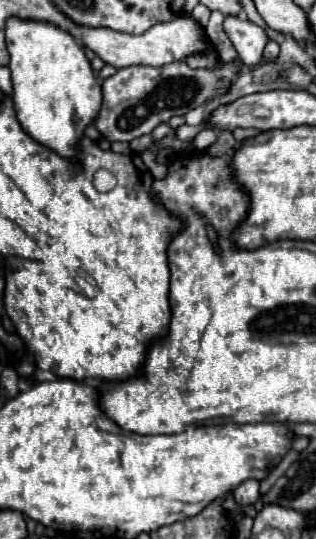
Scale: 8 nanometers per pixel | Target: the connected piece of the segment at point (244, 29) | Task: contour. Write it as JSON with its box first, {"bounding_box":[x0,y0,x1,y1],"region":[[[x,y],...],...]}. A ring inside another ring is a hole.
{"bounding_box":[223,17,269,67],"region":[[[225,17],[223,29],[231,39],[233,47],[237,49],[239,59],[247,67],[255,67],[257,63],[261,63],[261,53],[269,41],[261,27],[243,17]]]}

